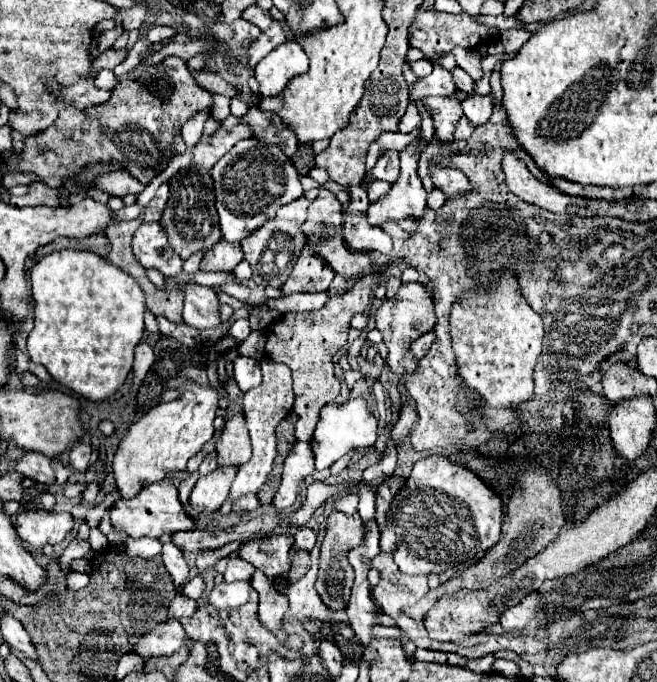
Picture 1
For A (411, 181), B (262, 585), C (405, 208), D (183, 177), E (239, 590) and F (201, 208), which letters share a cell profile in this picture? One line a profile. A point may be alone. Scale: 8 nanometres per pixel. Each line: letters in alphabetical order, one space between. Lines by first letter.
A C
B
D F
E

